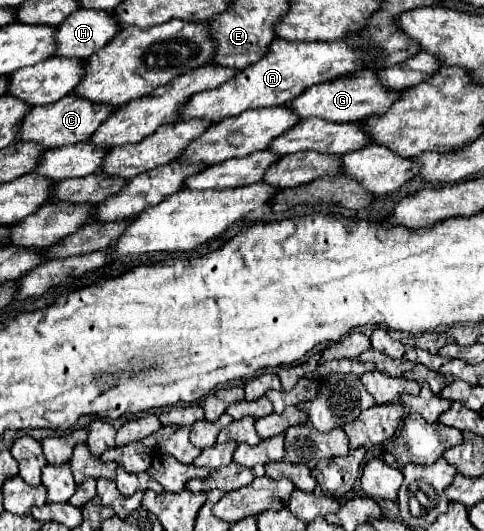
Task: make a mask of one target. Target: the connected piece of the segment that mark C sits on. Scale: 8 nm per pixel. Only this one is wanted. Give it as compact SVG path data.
M73 94L61 98L55 104L45 104L45 106L33 106L25 118L19 122L19 142L35 142L43 148L59 148L67 144L77 144L85 142L97 126L111 114L111 106L95 106L93 102L83 102L81 98L73 98Z

